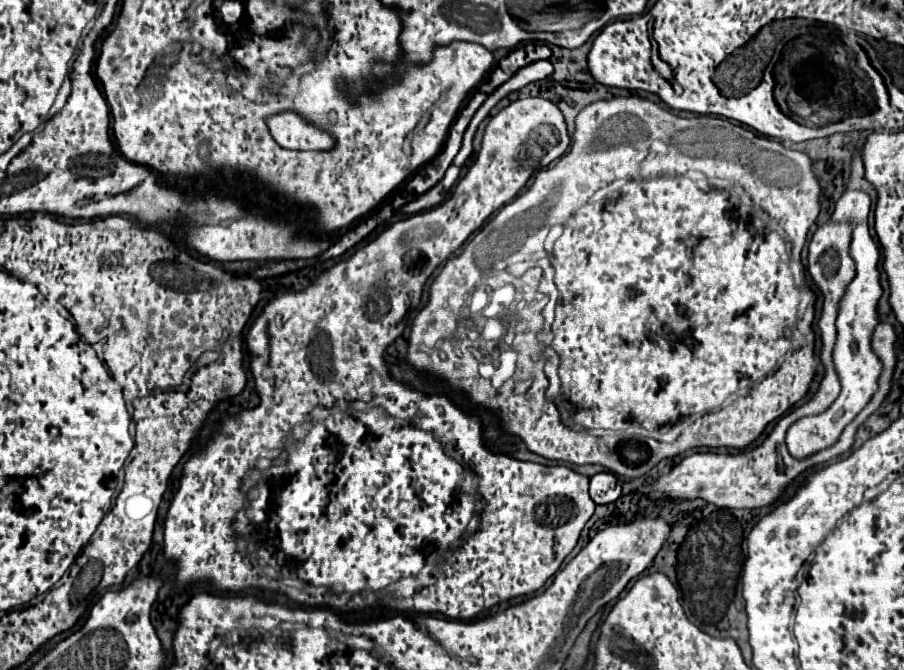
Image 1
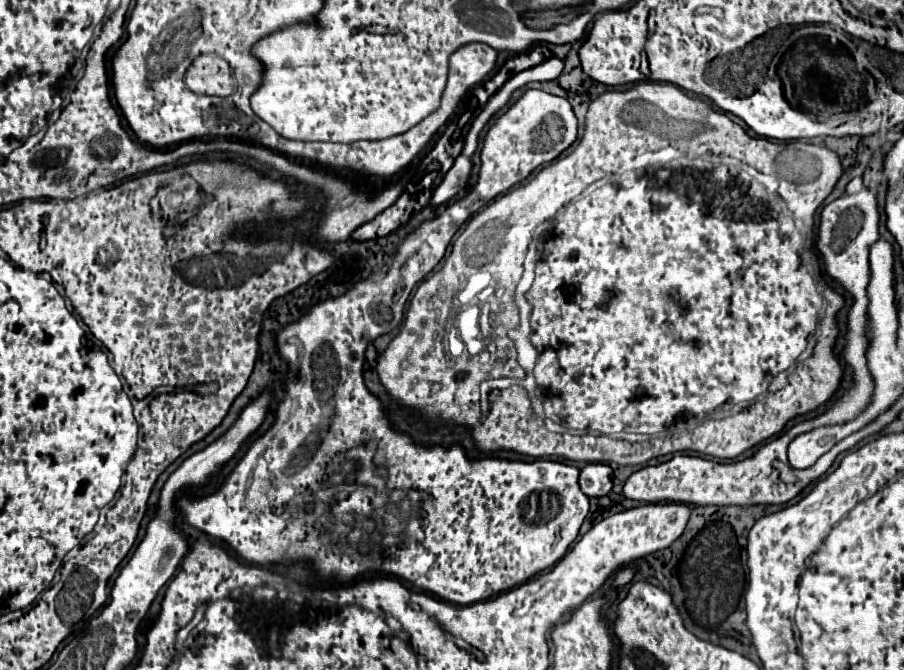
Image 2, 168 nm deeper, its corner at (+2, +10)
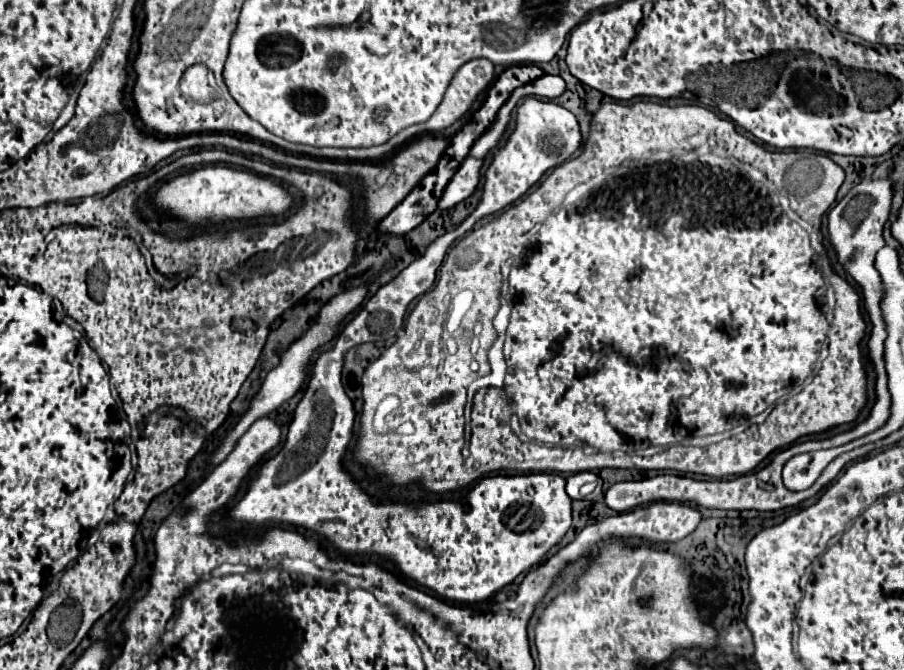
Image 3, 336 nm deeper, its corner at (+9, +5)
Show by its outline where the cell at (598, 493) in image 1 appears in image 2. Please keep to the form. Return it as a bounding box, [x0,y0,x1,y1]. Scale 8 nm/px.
[578,464,612,496]

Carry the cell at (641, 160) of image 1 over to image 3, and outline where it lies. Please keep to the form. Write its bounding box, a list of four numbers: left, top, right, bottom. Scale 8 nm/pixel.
[355,101,867,493]

